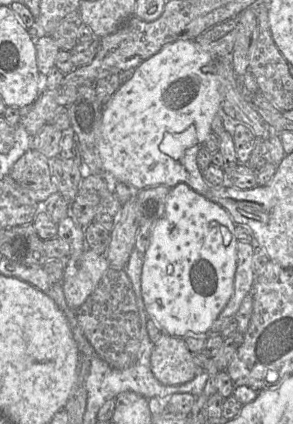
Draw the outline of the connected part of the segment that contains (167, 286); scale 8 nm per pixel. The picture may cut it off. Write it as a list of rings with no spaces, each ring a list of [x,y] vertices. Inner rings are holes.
[[[179,183],[172,187],[165,203],[165,212],[155,224],[148,249],[143,254],[141,292],[148,316],[165,333],[184,338],[187,335],[206,336],[234,289],[237,265],[235,223],[228,212],[190,188]]]

